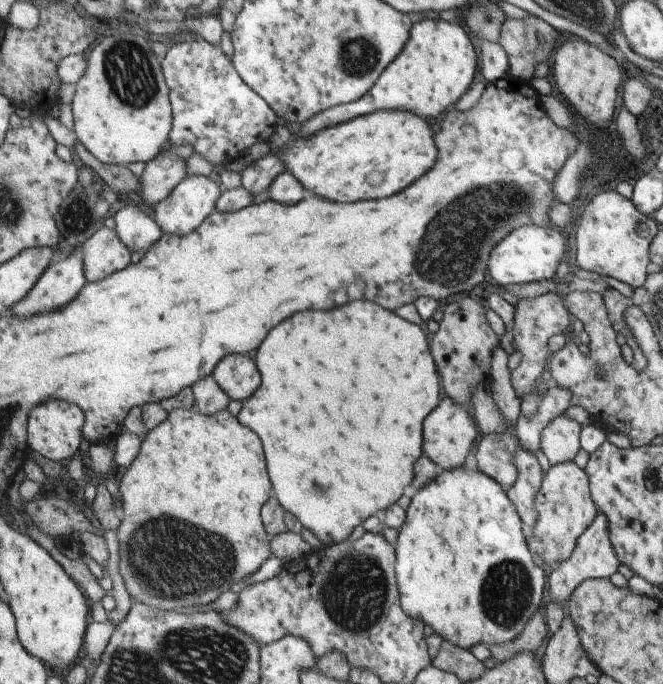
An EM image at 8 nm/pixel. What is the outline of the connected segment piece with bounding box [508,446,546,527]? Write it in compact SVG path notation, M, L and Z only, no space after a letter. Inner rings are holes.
M519 446L519 450L515 452L513 462L519 470L519 476L517 476L517 482L508 490L508 495L513 504L516 504L526 527L533 527L539 520L536 498L546 473L541 470L541 464L535 454L529 454L522 446Z

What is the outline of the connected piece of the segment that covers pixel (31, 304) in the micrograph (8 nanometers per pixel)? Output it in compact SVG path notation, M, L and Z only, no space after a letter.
M80 252L69 255L62 262L51 264L47 272L37 282L23 300L13 306L19 316L33 316L39 312L49 312L53 308L65 306L77 298L77 294L87 286L85 264Z

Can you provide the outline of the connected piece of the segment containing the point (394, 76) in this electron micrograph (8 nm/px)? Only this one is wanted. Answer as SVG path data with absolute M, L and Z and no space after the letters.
M419 19L413 24L413 40L405 46L401 54L385 69L385 76L373 86L373 92L363 96L357 102L340 104L317 114L302 124L300 130L293 134L290 141L295 137L310 138L317 132L337 126L341 122L353 120L357 116L384 110L409 110L411 114L417 112L421 118L435 118L447 110L453 102L459 100L467 90L473 86L473 80L479 70L477 50L469 36L469 32L455 22L447 20Z

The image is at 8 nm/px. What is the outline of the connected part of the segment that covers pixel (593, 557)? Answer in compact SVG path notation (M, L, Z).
M600 510L589 530L585 532L577 543L576 550L573 551L571 558L554 566L548 576L549 602L560 604L561 607L567 607L569 600L573 598L573 592L585 582L585 580L609 578L619 570L619 555L613 548L613 543L609 532L609 518Z

